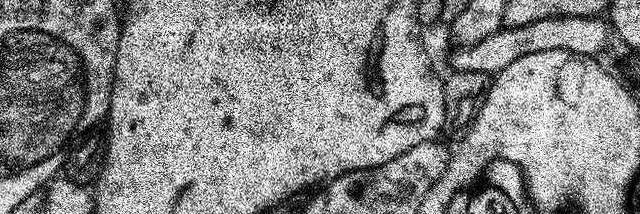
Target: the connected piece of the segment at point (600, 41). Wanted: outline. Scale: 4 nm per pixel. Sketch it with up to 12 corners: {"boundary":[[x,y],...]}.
{"boundary":[[601,17],[505,27],[455,49],[454,70],[499,74],[532,52],[598,56],[612,38]]}

